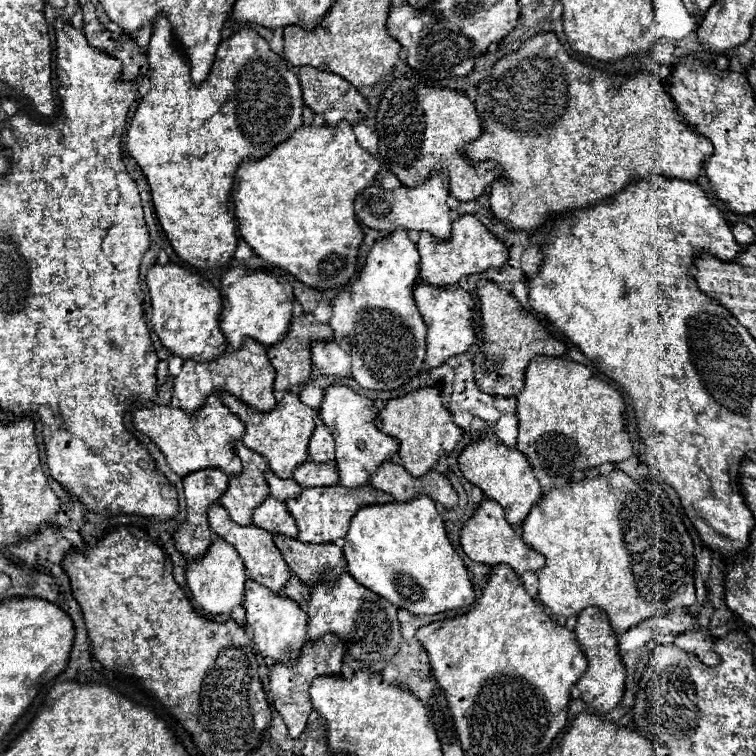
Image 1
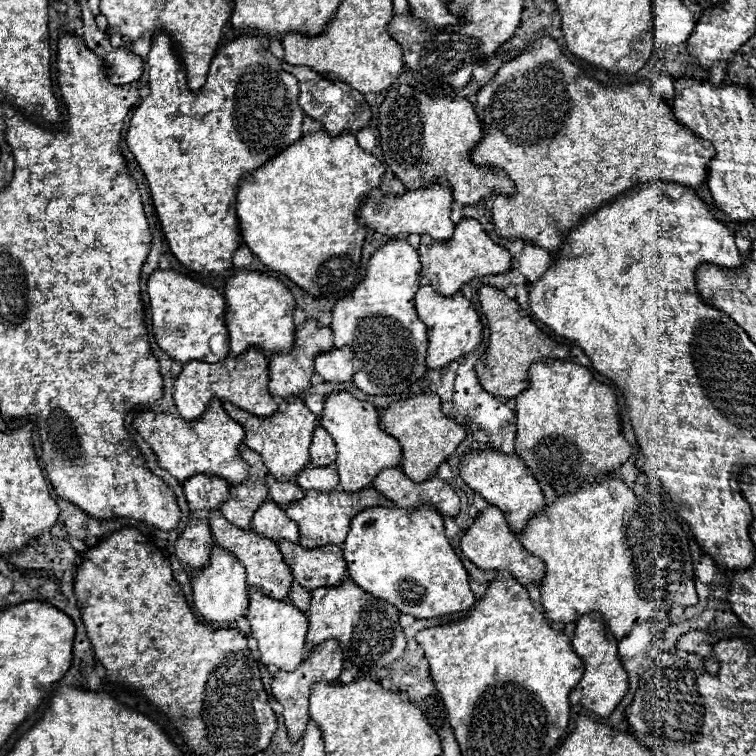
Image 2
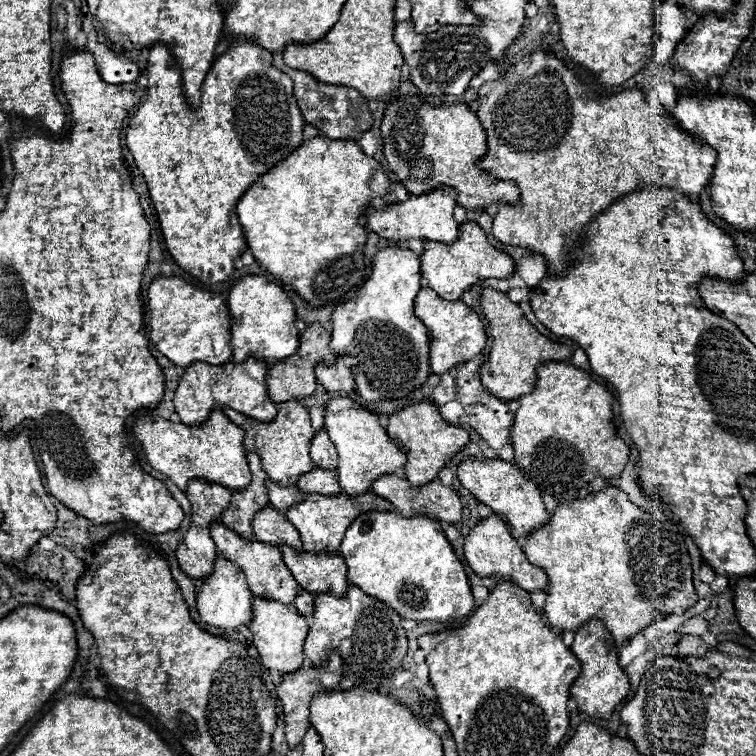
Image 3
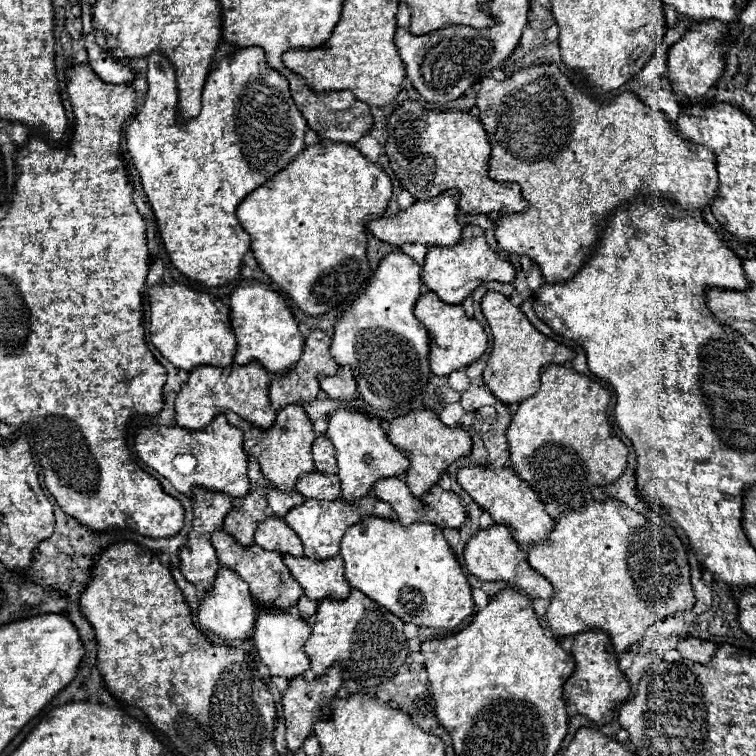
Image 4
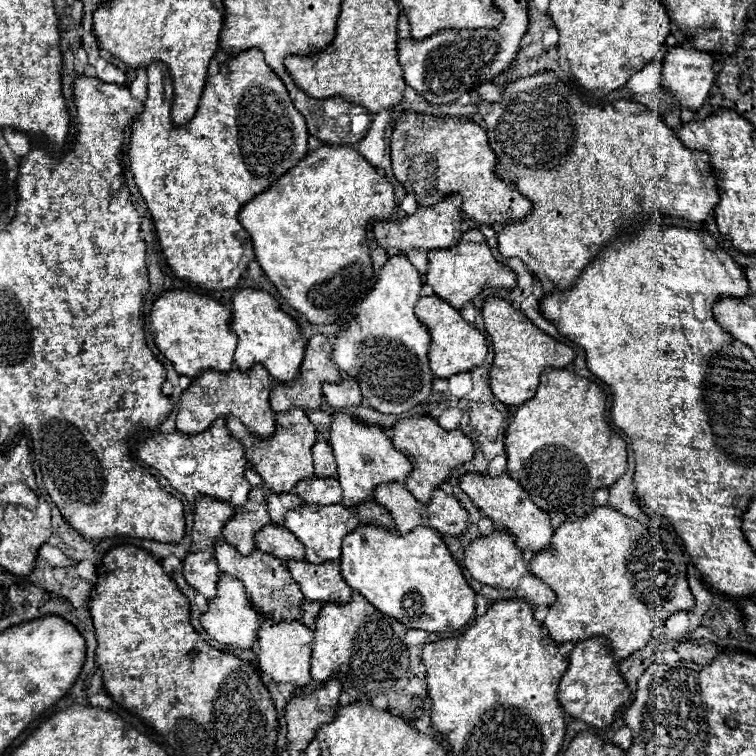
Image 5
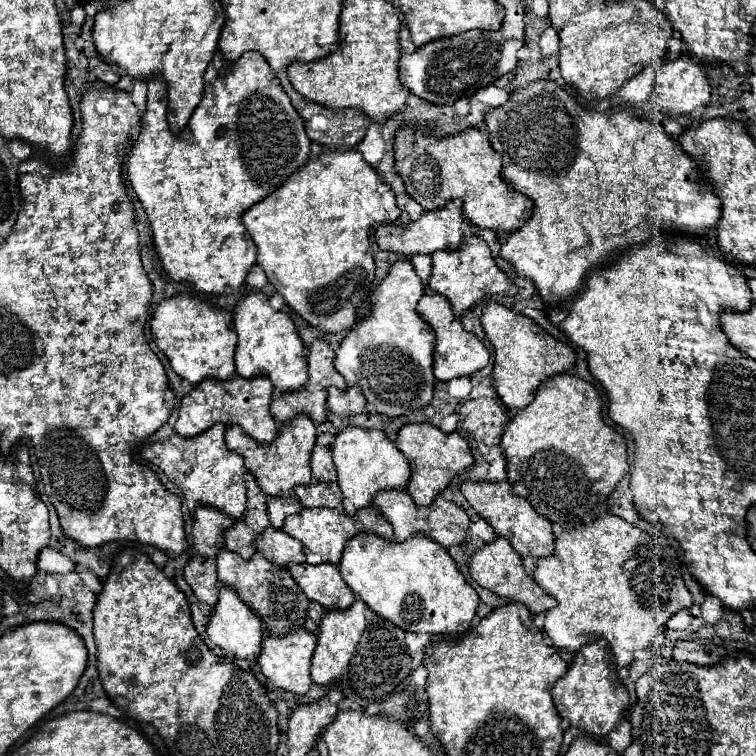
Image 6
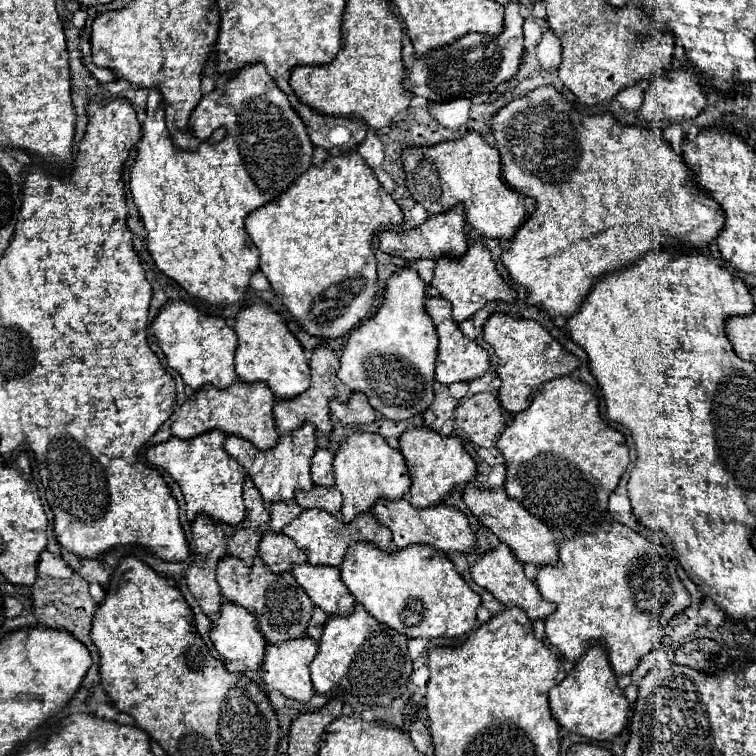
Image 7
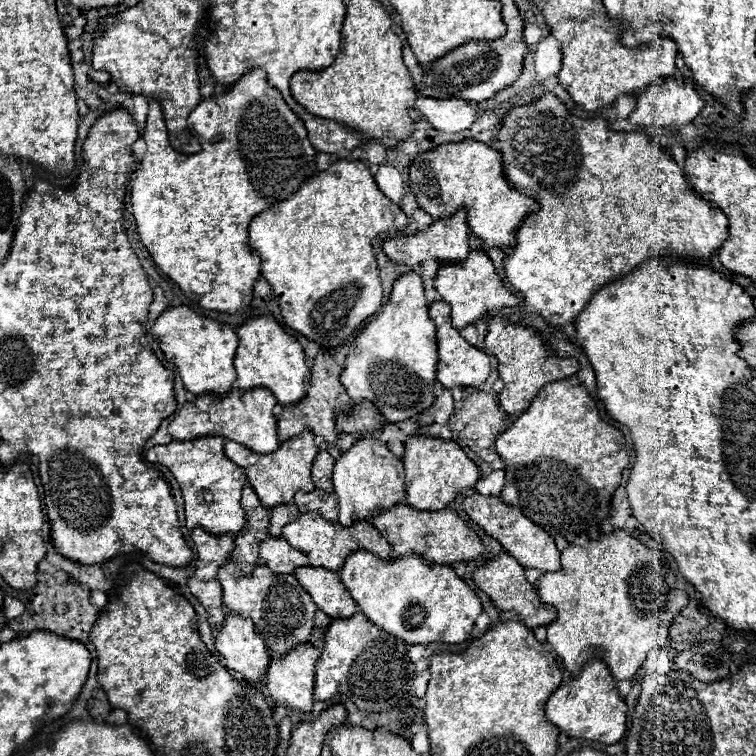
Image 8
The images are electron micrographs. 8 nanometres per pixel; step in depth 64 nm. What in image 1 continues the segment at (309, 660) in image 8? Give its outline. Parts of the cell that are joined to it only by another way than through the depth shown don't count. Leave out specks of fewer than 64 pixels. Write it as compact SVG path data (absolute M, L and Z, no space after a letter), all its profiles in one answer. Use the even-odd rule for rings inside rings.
M250 578L246 580L246 586L244 586L242 606L246 608L246 624L254 632L254 642L258 644L260 654L266 658L274 658L276 662L284 662L288 666L294 666L298 652L300 652L300 646L304 642L308 642L308 636L306 636L308 616L306 616L306 612L292 598L280 596L280 594L252 582Z

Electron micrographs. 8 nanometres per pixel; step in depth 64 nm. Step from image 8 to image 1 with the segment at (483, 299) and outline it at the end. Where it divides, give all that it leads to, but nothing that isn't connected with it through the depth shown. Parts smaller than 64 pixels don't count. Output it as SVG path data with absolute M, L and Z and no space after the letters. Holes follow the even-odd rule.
M462 214L454 220L452 236L448 238L448 242L440 242L438 238L432 238L430 234L420 234L416 248L422 258L420 278L438 288L458 284L462 276L478 274L488 268L502 268L506 266L506 260L508 260L508 248L472 214Z

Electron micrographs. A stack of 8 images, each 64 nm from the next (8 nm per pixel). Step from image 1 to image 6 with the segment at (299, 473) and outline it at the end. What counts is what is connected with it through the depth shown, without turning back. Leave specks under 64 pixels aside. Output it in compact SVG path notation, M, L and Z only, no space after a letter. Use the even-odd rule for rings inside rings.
M312 482L306 486L296 486L294 494L306 508L338 508L342 504L342 492L336 482Z

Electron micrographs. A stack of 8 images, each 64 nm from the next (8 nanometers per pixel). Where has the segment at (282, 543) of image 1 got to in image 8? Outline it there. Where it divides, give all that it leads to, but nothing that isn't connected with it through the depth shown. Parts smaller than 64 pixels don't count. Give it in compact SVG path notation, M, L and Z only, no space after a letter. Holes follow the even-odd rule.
M300 566L294 570L300 586L312 596L316 606L330 618L350 618L358 612L356 602L332 570L316 570L316 566Z

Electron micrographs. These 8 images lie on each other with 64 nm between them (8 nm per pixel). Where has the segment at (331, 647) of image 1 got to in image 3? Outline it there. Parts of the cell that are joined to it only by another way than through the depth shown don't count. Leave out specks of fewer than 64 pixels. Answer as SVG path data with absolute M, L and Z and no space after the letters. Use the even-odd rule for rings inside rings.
M332 654L324 666L310 666L304 670L296 670L296 674L282 674L282 682L276 686L278 700L284 706L284 716L286 716L286 740L290 748L296 748L302 742L302 736L310 728L310 700L316 692L320 690L334 690L338 688L342 678L342 662L338 654Z

